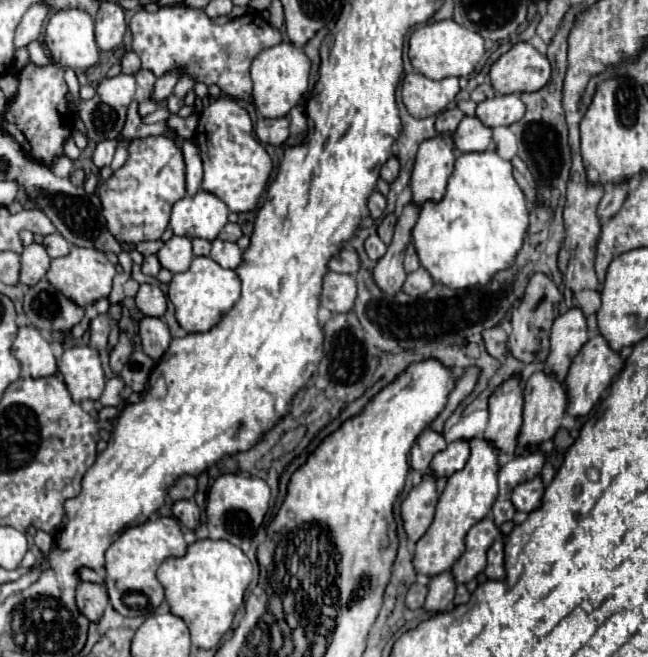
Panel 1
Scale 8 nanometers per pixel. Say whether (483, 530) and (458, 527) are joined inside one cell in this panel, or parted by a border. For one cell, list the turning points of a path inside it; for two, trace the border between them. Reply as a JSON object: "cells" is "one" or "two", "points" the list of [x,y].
{"cells":"two","points":[[450,570],[452,565],[458,560],[458,557],[465,551],[464,541],[468,531],[478,521],[482,521],[484,517],[491,514]]}

